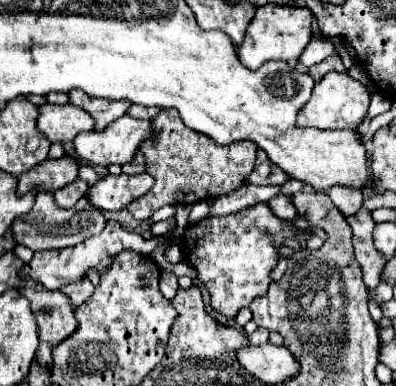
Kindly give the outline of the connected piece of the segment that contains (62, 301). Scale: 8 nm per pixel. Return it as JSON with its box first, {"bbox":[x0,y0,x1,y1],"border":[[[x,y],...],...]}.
{"bbox":[22,284,76,370],"border":[[[40,284],[22,288],[22,296],[30,300],[30,308],[40,328],[40,346],[36,350],[36,360],[48,370],[52,364],[52,348],[58,346],[76,328],[74,306],[62,292],[50,292]]]}

